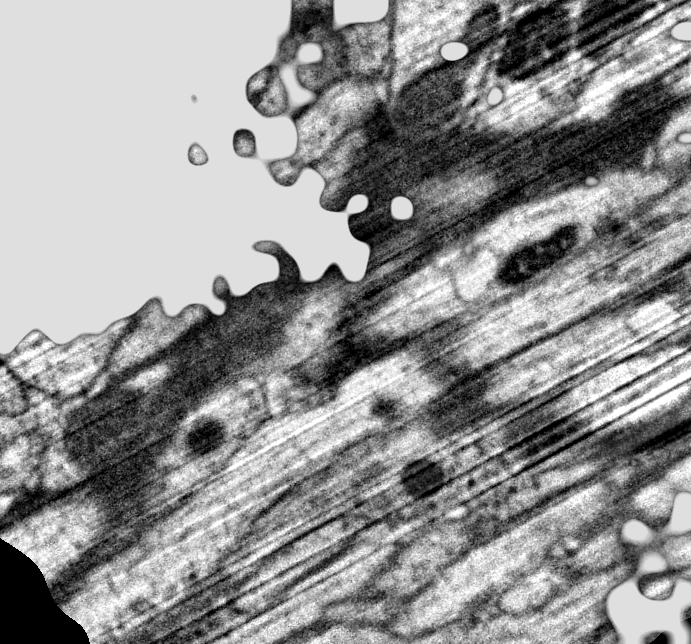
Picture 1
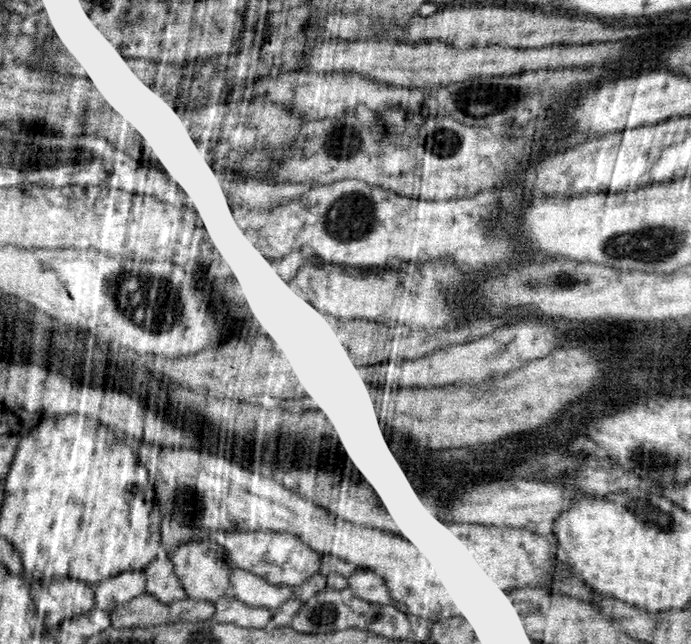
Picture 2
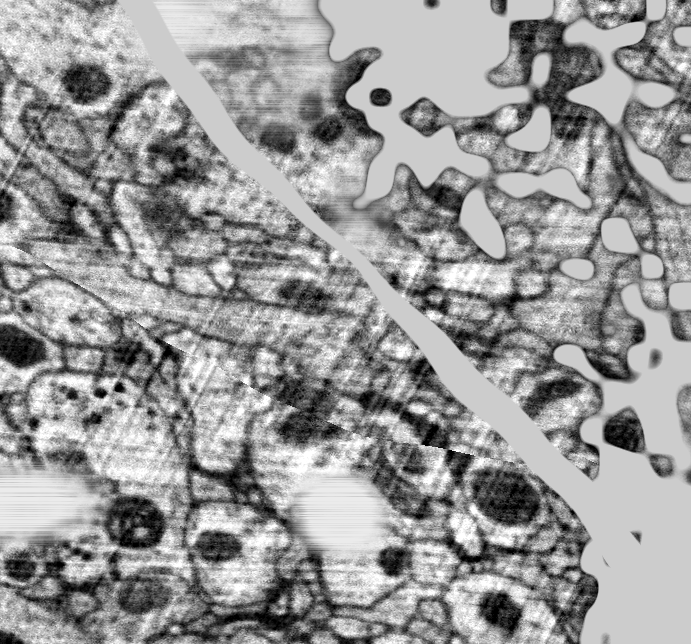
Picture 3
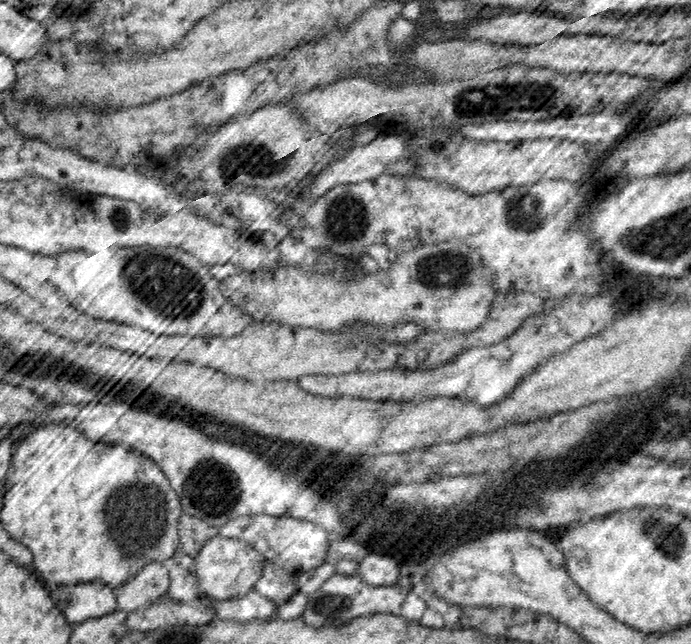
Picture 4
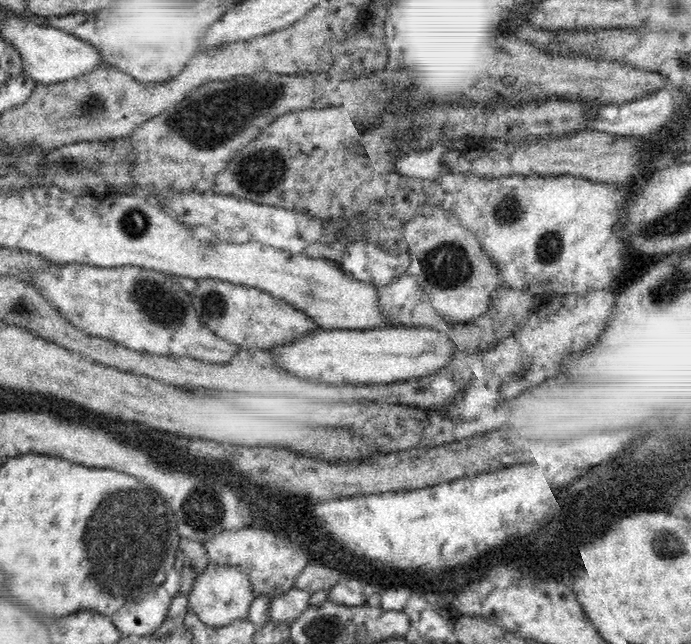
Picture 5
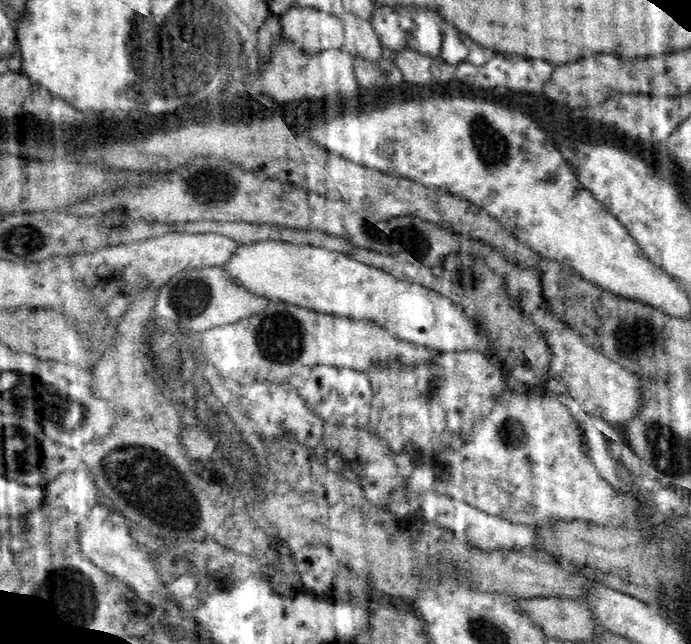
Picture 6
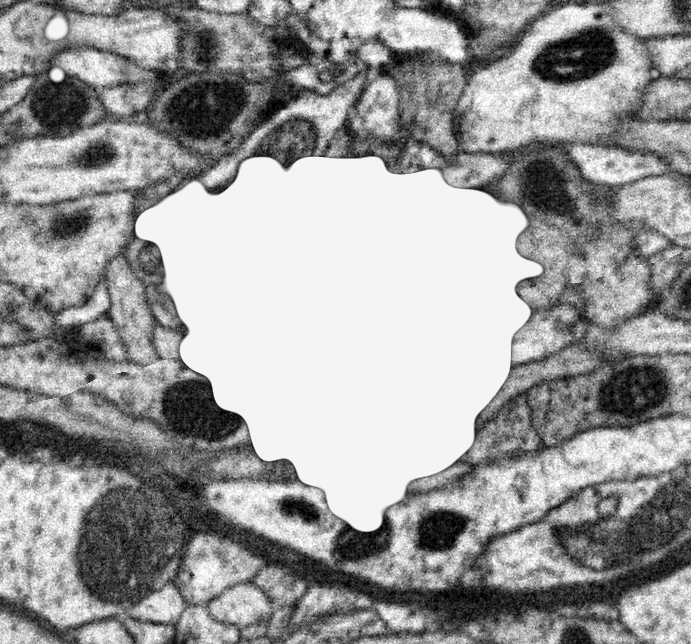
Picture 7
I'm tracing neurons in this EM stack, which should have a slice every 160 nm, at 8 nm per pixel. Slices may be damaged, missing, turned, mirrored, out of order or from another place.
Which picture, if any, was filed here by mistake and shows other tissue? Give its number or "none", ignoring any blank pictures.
3

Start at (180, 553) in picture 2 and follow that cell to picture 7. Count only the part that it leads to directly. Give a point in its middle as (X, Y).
(246, 605)

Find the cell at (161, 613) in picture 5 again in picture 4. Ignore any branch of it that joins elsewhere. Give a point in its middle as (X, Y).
(152, 581)

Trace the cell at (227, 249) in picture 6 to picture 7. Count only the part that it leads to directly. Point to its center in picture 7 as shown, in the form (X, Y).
(174, 350)

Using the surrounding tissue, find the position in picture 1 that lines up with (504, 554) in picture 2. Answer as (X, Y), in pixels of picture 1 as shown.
(345, 40)

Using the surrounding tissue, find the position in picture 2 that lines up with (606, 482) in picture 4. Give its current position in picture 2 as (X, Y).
(610, 479)

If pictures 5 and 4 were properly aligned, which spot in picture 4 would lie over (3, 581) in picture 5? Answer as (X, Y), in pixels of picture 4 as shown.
(8, 564)

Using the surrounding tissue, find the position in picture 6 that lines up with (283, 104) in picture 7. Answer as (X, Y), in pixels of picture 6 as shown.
(224, 512)

